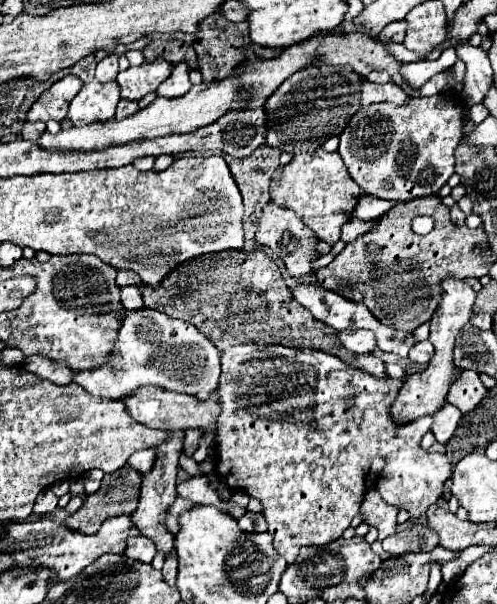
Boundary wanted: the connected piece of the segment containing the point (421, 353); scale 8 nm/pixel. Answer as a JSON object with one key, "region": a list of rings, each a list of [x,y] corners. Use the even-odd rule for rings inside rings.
{"region":[[[419,341],[417,345],[413,345],[413,349],[409,351],[409,361],[417,363],[417,365],[427,365],[433,357],[435,349],[431,345],[431,341]]]}

